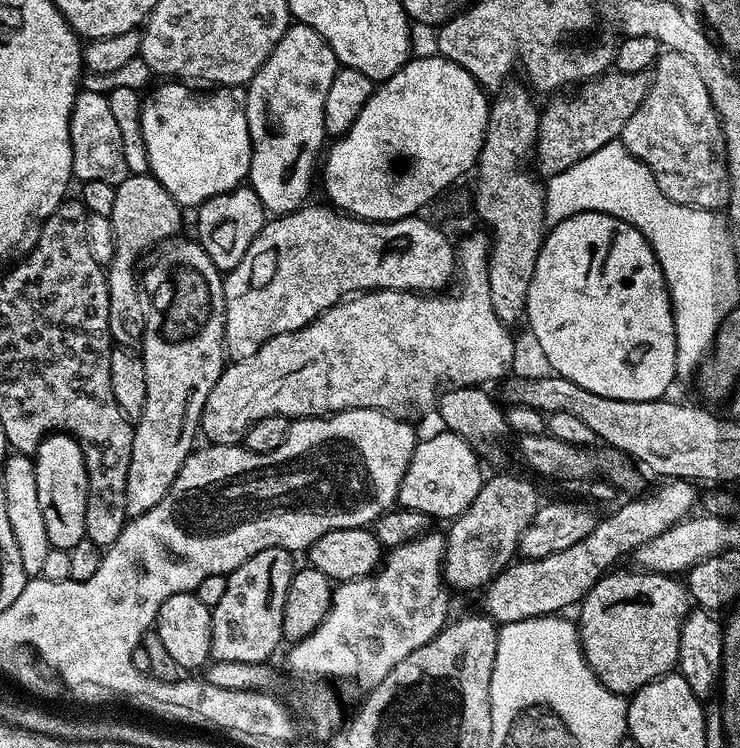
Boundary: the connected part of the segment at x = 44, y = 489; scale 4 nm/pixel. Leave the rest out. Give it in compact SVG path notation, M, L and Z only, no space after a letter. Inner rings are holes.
M67 432L44 437L34 453L38 478L38 503L46 521L46 538L53 548L73 548L86 539L86 506L88 505L88 471L80 443Z

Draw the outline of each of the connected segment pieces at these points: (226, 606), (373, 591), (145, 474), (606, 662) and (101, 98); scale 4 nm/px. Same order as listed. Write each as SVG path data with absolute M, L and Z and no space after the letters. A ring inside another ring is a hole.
M267 548L258 550L254 558L228 573L226 594L222 594L218 606L212 609L213 661L265 663L267 656L282 644L282 610L294 571L292 560L293 553L284 548Z
M428 532L425 536L417 535L409 544L403 544L397 548L391 549L383 557L382 563L371 576L363 576L357 580L346 580L337 583L332 590L332 605L322 622L316 629L312 631L306 638L295 641L291 645L292 648L288 652L288 668L296 676L329 676L332 680L349 680L352 684L357 684L361 688L361 693L367 694L378 686L378 682L382 682L382 678L386 678L386 674L390 674L390 670L394 670L394 666L398 666L398 662L402 662L402 658L406 658L406 654L414 654L414 650L418 650L418 646L426 646L426 642L430 642L430 638L434 638L445 624L449 623L448 616L448 594L450 588L444 581L444 553L446 545L444 540L436 532Z
M173 238L156 245L146 256L146 264L148 260L149 268L145 272L143 269L142 272L142 292L143 295L144 292L148 295L148 321L144 324L144 352L142 351L142 359L146 366L146 406L142 410L139 420L135 421L132 434L130 470L126 474L126 514L129 518L146 514L146 510L158 506L160 499L170 490L174 478L178 478L178 470L182 470L186 458L194 451L194 445L197 443L195 440L196 436L198 440L200 415L204 409L206 398L210 394L210 390L214 390L214 382L218 382L218 378L224 373L226 367L226 361L224 361L224 356L226 360L226 345L224 343L224 281L222 274L216 269L214 262L210 262L206 250L202 250L199 242L192 238L189 240L180 239Z
M609 571L579 605L580 648L590 670L606 686L625 698L676 668L682 626L690 611L687 587L675 575L662 572Z
M77 91L70 114L70 146L72 147L72 174L77 181L105 180L120 184L129 175L122 154L122 130L110 111L107 95Z

